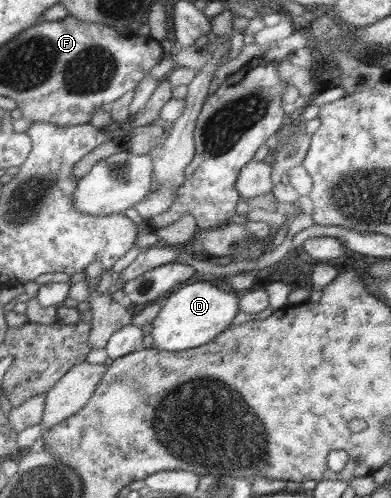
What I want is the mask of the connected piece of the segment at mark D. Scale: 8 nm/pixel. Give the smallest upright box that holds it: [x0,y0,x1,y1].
[150,280,239,352]

